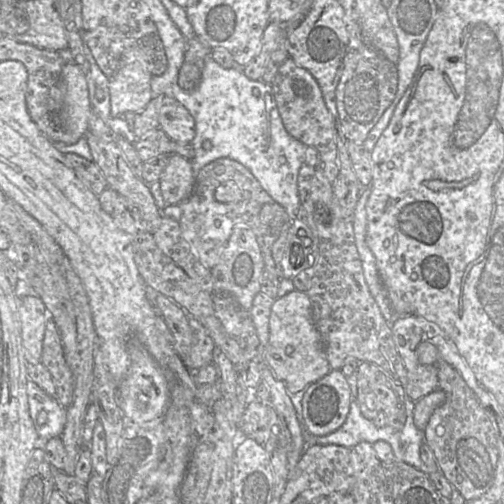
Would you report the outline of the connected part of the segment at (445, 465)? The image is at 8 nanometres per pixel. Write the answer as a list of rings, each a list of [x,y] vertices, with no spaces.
[[[422,341],[416,348],[416,354],[421,364],[434,365],[438,369],[439,389],[446,394],[446,401],[437,408],[423,432],[424,442],[431,448],[440,471],[447,480],[467,500],[479,498],[492,486],[495,476],[496,463],[498,459],[499,429],[495,415],[484,407],[469,388],[462,376],[439,354],[434,344]]]

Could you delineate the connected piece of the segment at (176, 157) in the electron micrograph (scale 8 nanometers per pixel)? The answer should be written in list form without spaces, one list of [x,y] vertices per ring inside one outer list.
[[[169,154],[167,165],[159,179],[166,204],[174,205],[185,201],[194,191],[195,177],[191,160],[179,154]]]

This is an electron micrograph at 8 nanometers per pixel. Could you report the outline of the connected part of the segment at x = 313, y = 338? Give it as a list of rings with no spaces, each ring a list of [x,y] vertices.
[[[294,289],[273,299],[269,341],[262,348],[262,358],[292,396],[301,396],[309,385],[332,370],[323,352],[320,335],[313,320],[311,302],[305,292]]]

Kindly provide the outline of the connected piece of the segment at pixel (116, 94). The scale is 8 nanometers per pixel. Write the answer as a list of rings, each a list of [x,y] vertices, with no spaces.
[[[140,49],[123,53],[117,72],[109,78],[111,116],[141,112],[152,100],[148,55]]]

